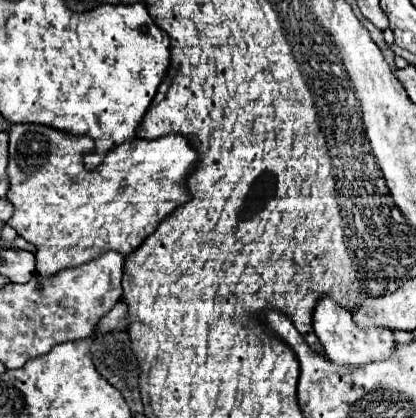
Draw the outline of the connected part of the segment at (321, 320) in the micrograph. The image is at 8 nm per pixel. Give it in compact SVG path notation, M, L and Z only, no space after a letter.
M322 297L318 301L318 305L316 305L316 311L314 311L314 333L320 339L328 359L334 361L334 363L340 363L342 367L382 361L382 359L388 359L394 353L394 349L396 349L396 341L394 341L392 331L388 331L384 327L372 327L368 331L362 331L352 321L352 315L346 309L342 309L340 305L336 305L334 299L330 299L330 297Z

